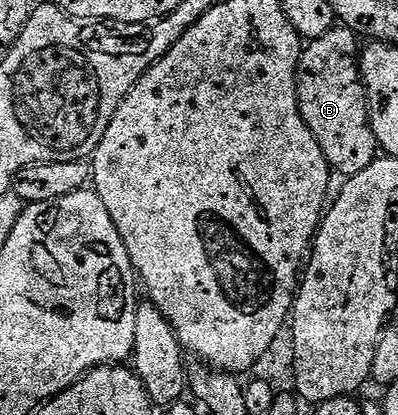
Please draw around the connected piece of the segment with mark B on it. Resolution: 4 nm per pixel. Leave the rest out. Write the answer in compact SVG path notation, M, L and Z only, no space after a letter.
M333 26L327 34L310 40L299 59L296 75L302 119L317 137L325 159L336 174L350 177L372 164L379 146L370 123L367 92L359 75L359 37L347 27Z

